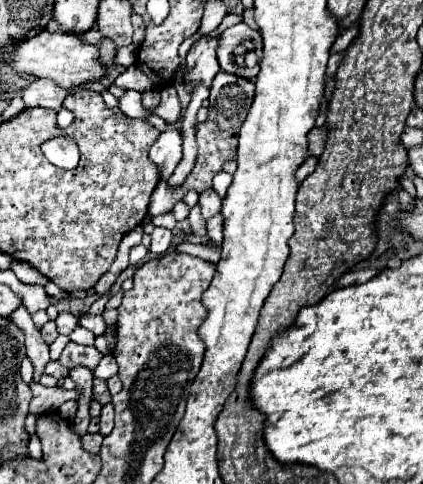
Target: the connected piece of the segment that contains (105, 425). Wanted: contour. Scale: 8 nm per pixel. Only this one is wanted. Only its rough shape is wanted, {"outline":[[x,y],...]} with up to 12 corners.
{"outline":[[108,403],[100,415],[100,435],[114,427],[114,407]]}

